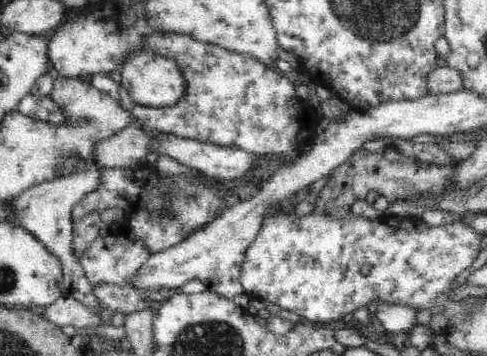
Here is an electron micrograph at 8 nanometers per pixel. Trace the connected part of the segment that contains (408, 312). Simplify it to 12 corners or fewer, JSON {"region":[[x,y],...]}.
{"region":[[382,303],[380,328],[400,337],[415,326],[419,309]]}

